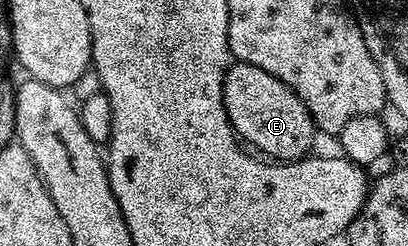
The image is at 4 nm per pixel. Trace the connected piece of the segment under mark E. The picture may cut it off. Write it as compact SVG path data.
M244 61L232 64L223 80L223 102L229 123L235 128L236 137L252 150L260 149L255 151L264 158L274 159L279 163L290 163L301 161L312 152L311 144L314 143L315 137L317 138L315 120L309 115L305 103L301 103L298 95L288 85L281 83L281 79L269 75L269 71L261 71L261 67L253 67Z

